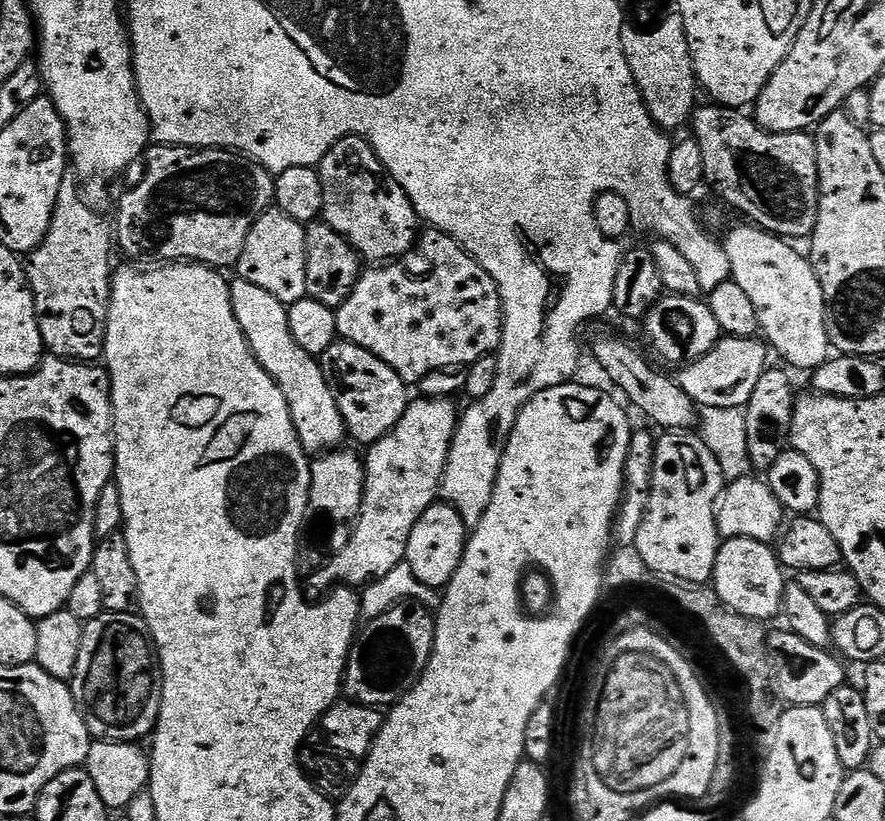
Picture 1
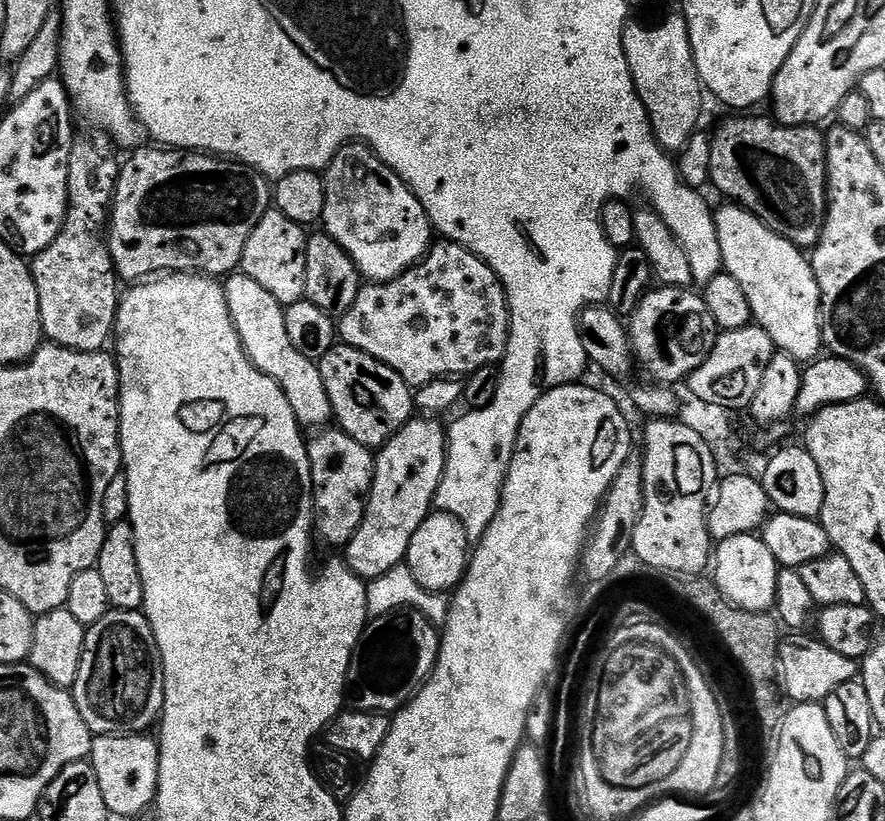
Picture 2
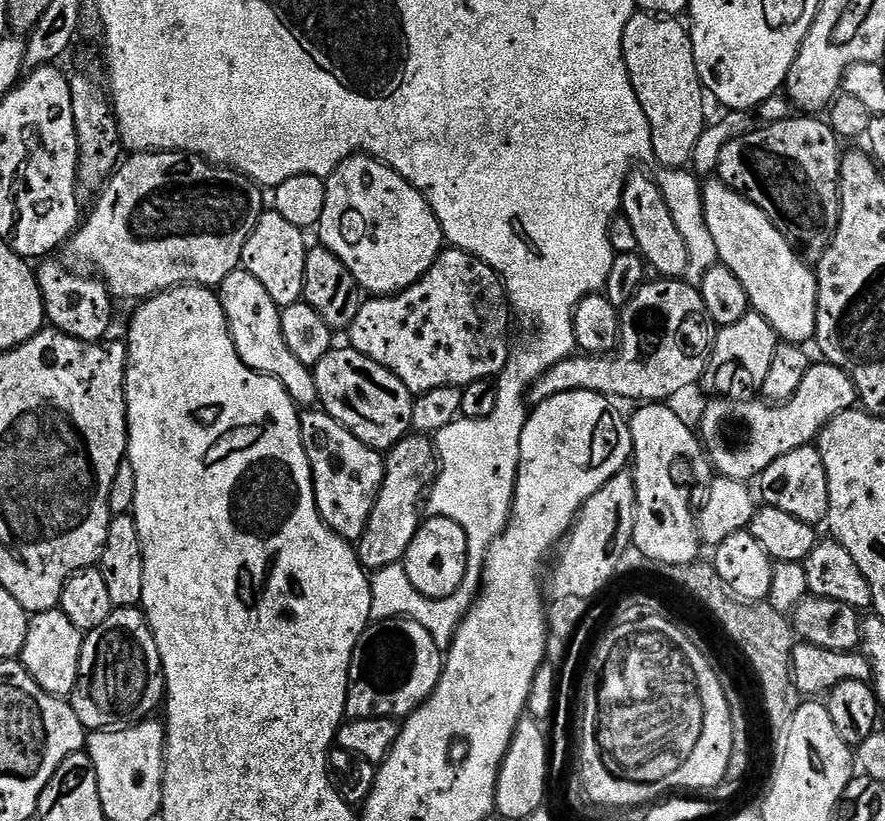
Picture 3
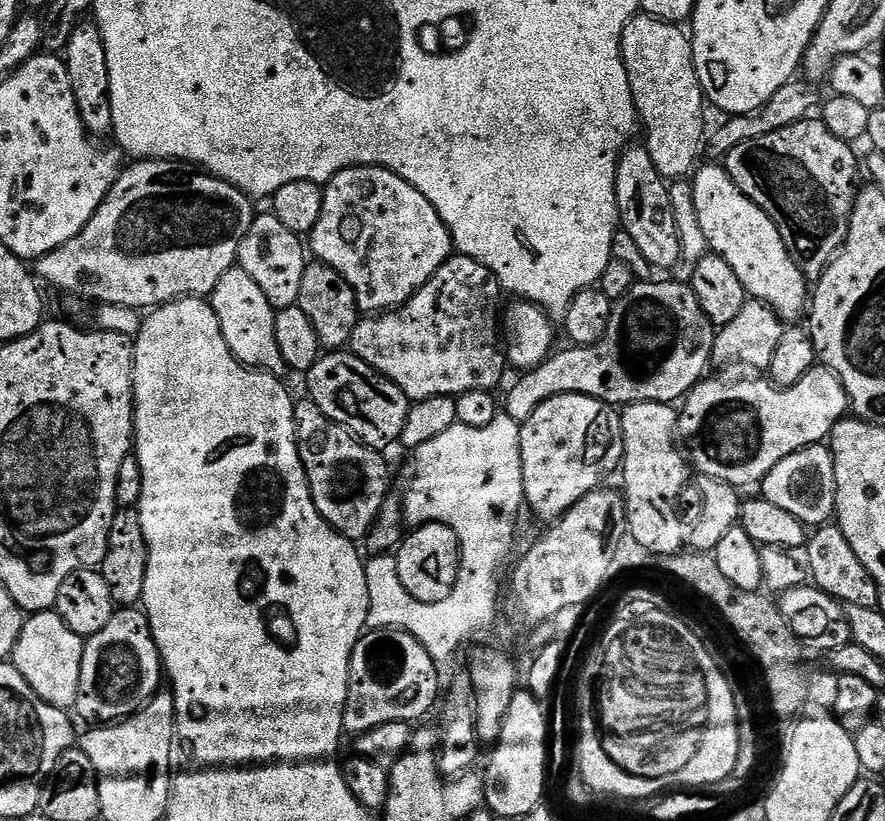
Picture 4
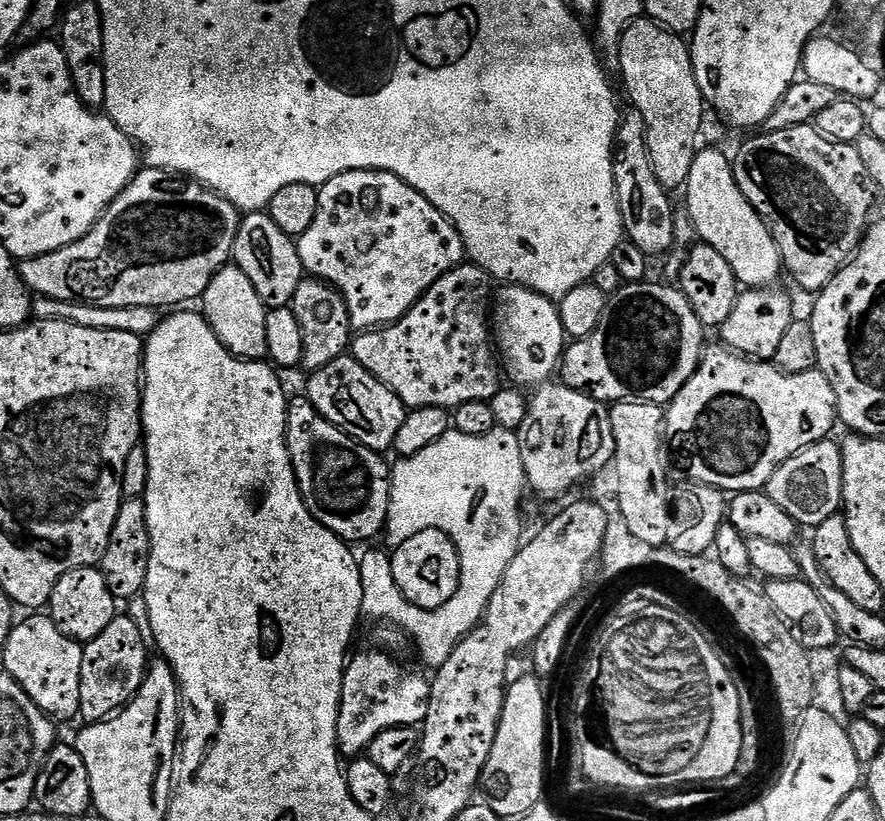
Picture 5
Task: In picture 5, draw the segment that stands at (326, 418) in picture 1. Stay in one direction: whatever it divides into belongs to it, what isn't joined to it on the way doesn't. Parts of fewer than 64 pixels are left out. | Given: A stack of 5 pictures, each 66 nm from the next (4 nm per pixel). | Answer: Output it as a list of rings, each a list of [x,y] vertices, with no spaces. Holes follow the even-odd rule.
[[[225,266],[214,274],[210,286],[206,286],[202,297],[202,315],[208,321],[214,334],[226,347],[242,360],[263,361],[268,355],[266,344],[266,318],[270,311],[268,305],[258,298],[254,282],[246,278],[244,271],[235,266]]]

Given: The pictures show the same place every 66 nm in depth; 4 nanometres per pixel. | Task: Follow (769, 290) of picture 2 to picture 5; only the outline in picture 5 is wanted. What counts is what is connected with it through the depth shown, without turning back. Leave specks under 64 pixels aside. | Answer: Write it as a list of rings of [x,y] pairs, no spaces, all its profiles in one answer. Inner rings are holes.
[[[701,147],[694,158],[694,166],[690,166],[687,192],[686,211],[696,227],[696,236],[730,262],[730,270],[734,270],[741,285],[760,288],[779,281],[776,279],[782,276],[782,265],[778,246],[764,217],[742,194],[729,157],[724,157],[716,148]]]

